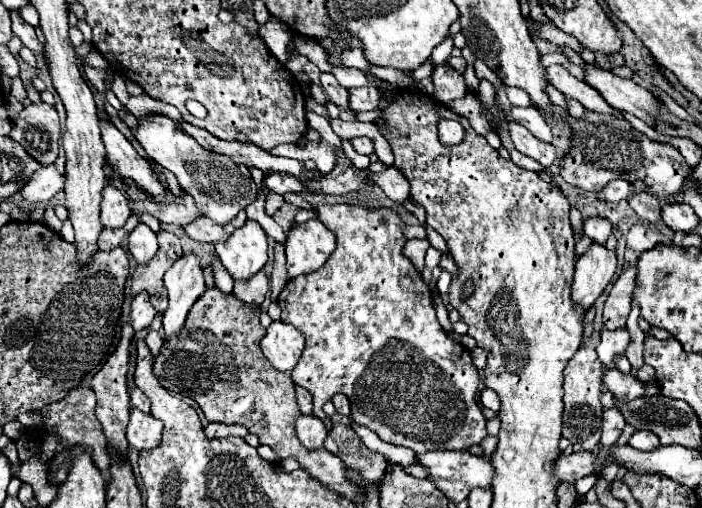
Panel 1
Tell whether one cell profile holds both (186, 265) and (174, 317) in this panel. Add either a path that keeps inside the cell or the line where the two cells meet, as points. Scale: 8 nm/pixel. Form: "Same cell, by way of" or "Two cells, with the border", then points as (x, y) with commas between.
Same cell, by way of (182, 304)

